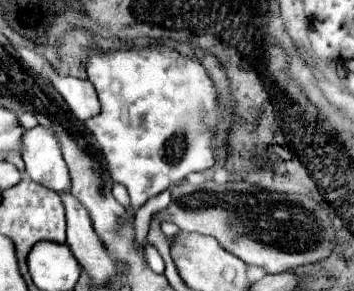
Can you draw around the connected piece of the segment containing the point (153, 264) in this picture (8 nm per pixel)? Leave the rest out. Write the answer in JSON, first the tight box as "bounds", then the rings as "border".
{"bounds":[145,245,165,273],"border":[[[145,245],[145,257],[147,257],[147,265],[149,265],[149,269],[151,271],[155,271],[155,273],[163,273],[165,271],[165,263],[163,263],[163,257],[159,255],[159,251],[153,247],[153,245]]]}

